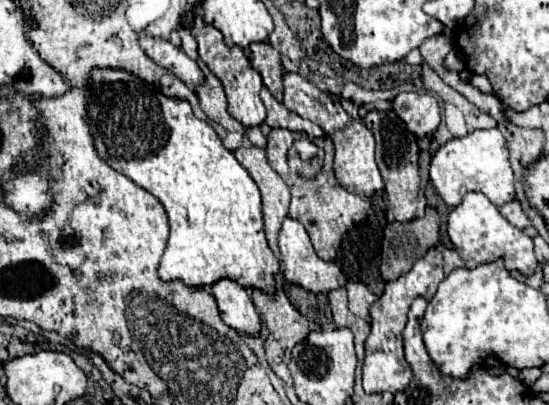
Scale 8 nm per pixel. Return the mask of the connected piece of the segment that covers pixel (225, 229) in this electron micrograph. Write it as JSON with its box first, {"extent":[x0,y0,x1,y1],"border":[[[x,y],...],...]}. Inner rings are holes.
{"extent":[89,71,279,295],"border":[[[93,71],[91,95],[97,97],[97,101],[89,103],[91,131],[97,153],[113,169],[153,193],[163,203],[169,215],[171,235],[157,267],[159,279],[183,281],[187,287],[205,287],[221,279],[231,279],[237,281],[241,287],[261,289],[267,295],[273,295],[279,261],[265,239],[259,187],[249,171],[235,159],[235,155],[223,147],[215,129],[197,119],[187,101],[169,99],[161,91],[157,91],[157,87],[125,71]]]}

